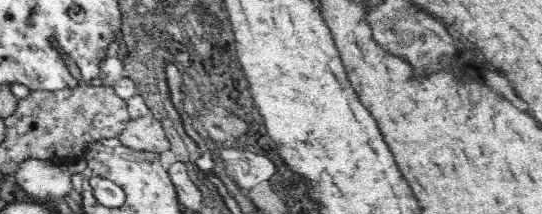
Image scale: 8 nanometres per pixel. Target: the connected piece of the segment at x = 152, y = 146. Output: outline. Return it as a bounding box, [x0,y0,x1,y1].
[117,114,171,154]

